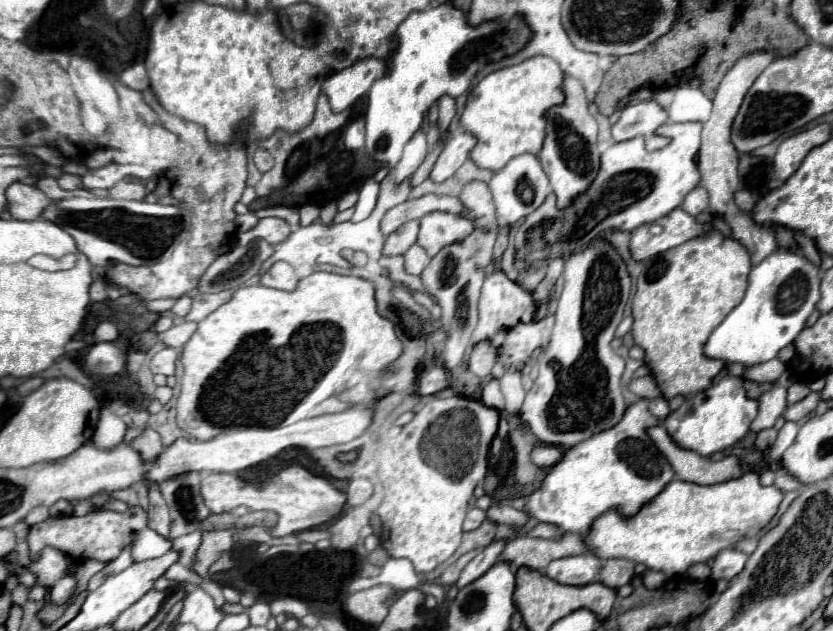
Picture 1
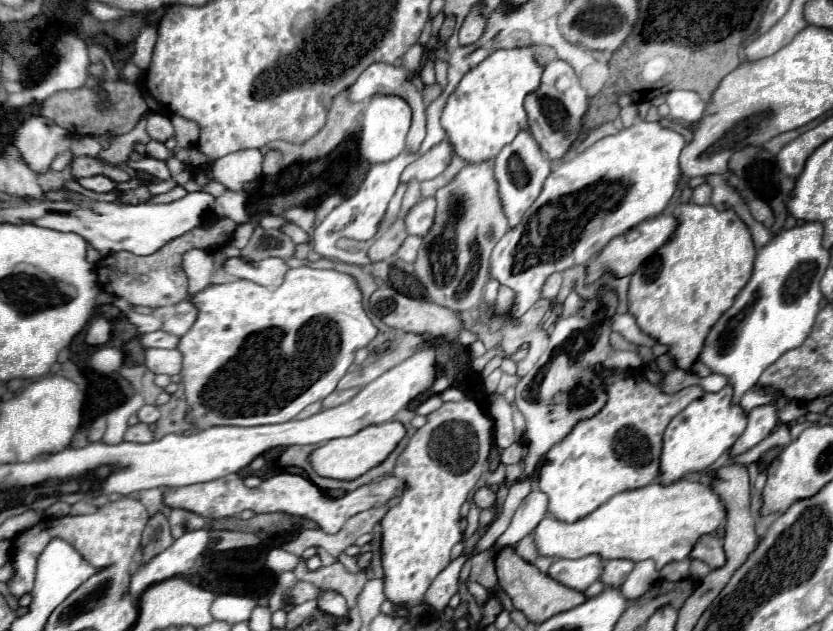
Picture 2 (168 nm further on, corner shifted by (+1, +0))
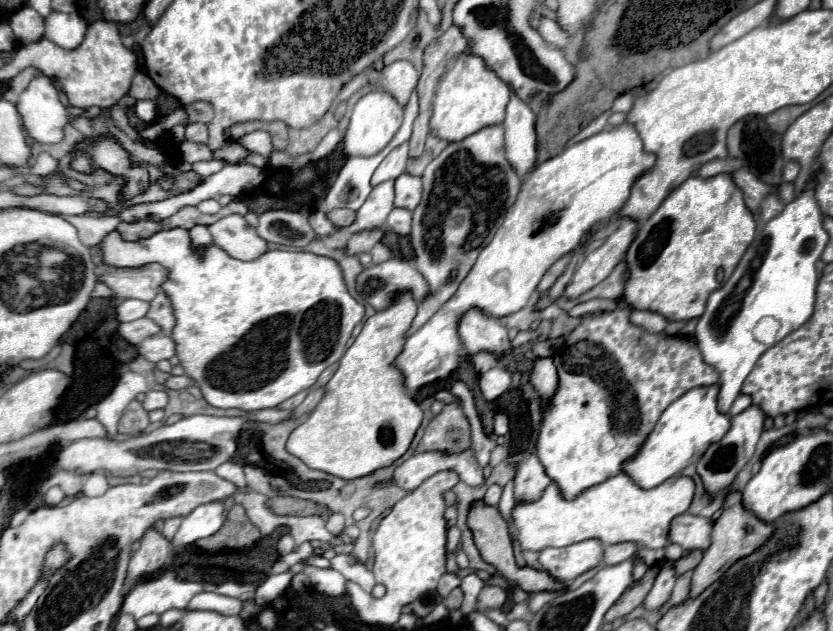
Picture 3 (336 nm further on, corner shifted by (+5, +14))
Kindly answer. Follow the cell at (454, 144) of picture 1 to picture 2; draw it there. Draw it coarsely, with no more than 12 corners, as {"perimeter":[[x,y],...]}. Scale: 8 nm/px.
{"perimeter":[[442,140],[402,172],[402,182],[440,176],[454,156]]}

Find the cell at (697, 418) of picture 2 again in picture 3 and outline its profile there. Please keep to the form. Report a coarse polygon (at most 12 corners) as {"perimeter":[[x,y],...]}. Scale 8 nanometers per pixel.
{"perimeter":[[718,386],[674,400],[622,472],[650,490],[730,428]]}

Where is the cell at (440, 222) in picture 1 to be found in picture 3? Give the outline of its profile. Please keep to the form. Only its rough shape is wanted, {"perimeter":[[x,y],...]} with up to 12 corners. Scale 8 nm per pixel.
{"perimeter":[[404,172],[396,178],[394,206],[414,210],[422,180]]}

